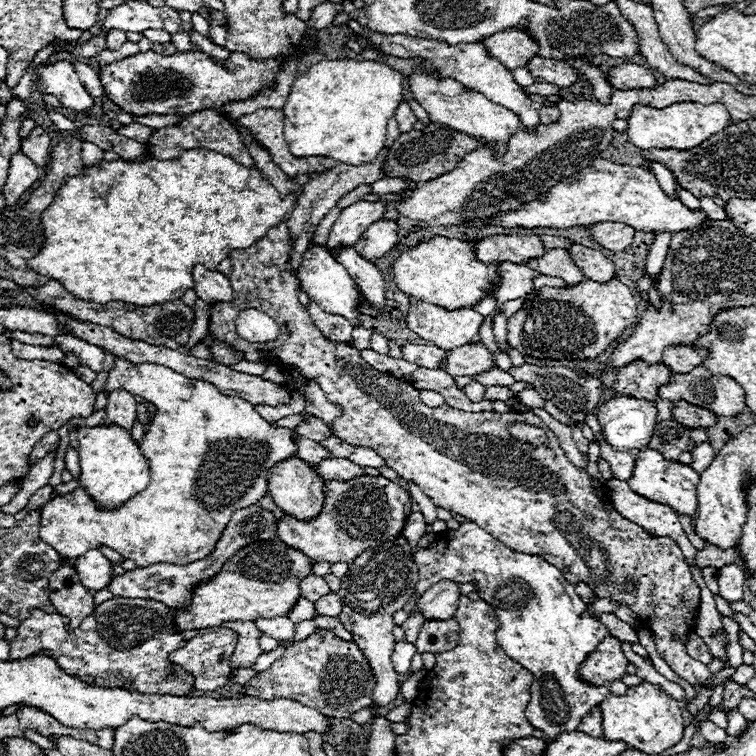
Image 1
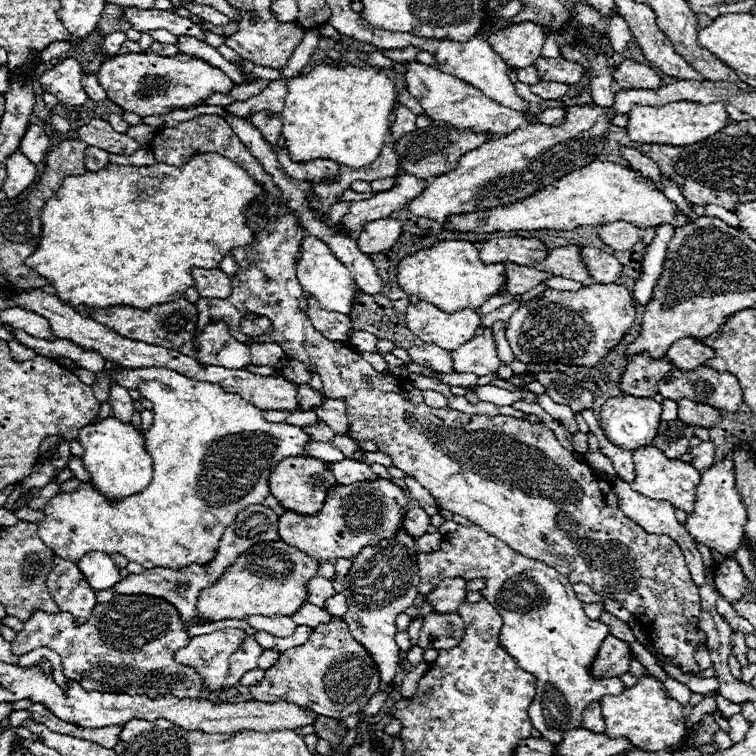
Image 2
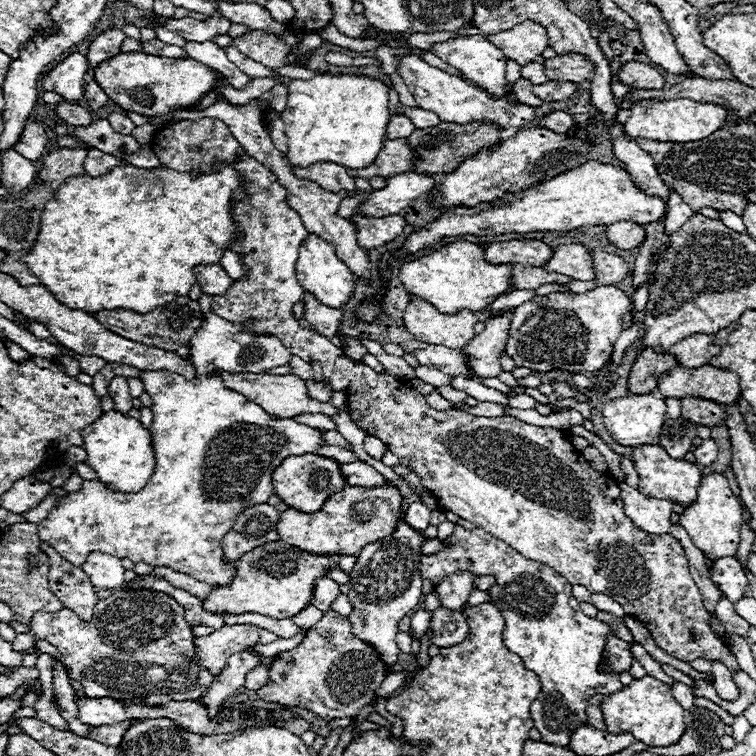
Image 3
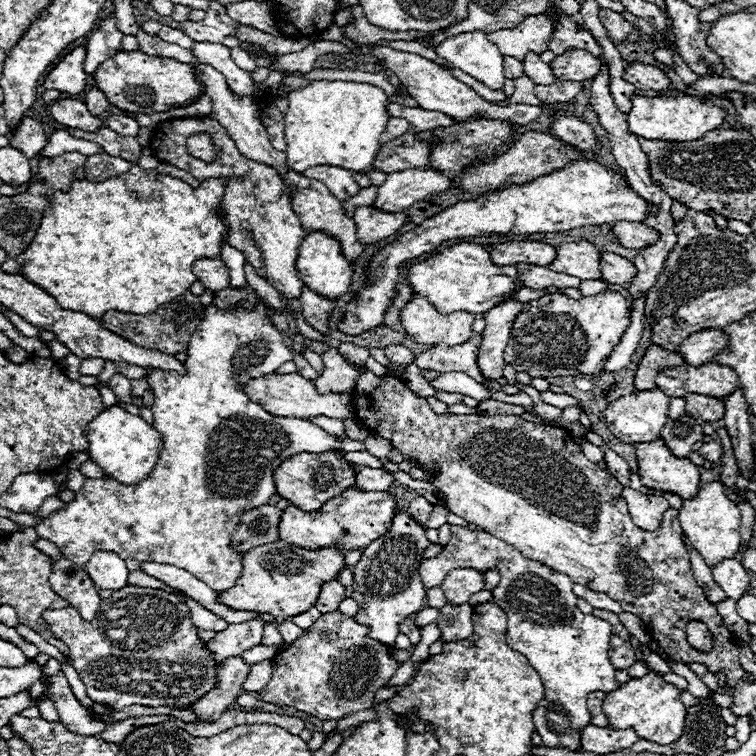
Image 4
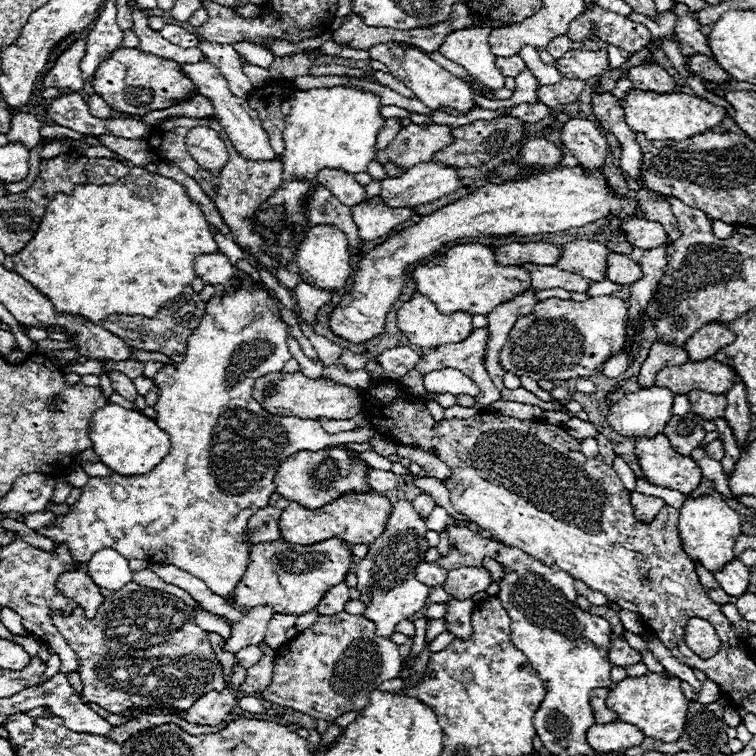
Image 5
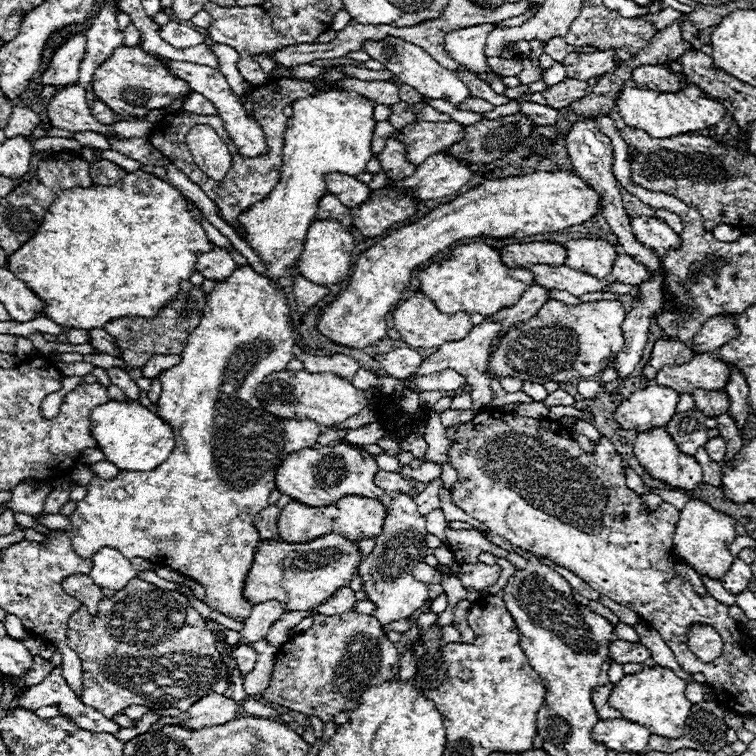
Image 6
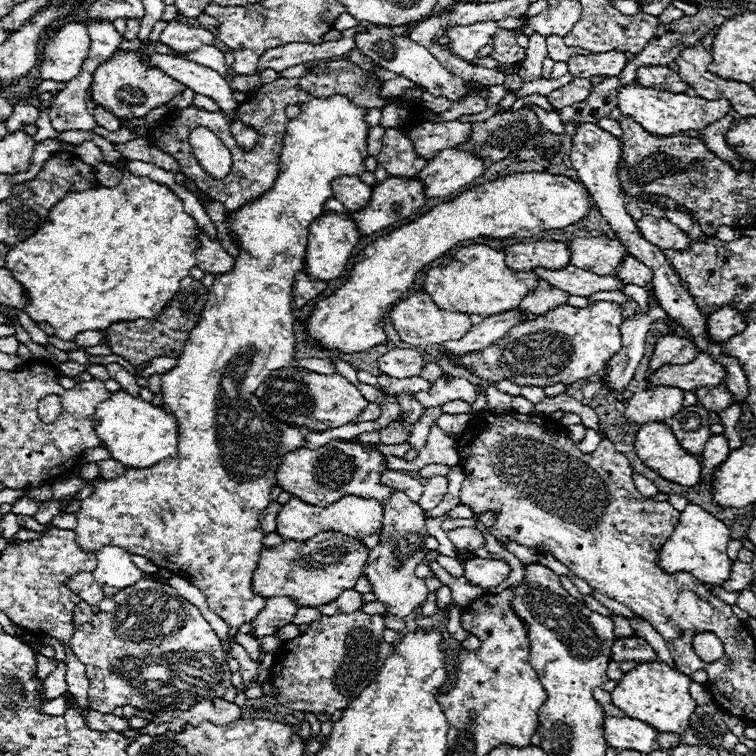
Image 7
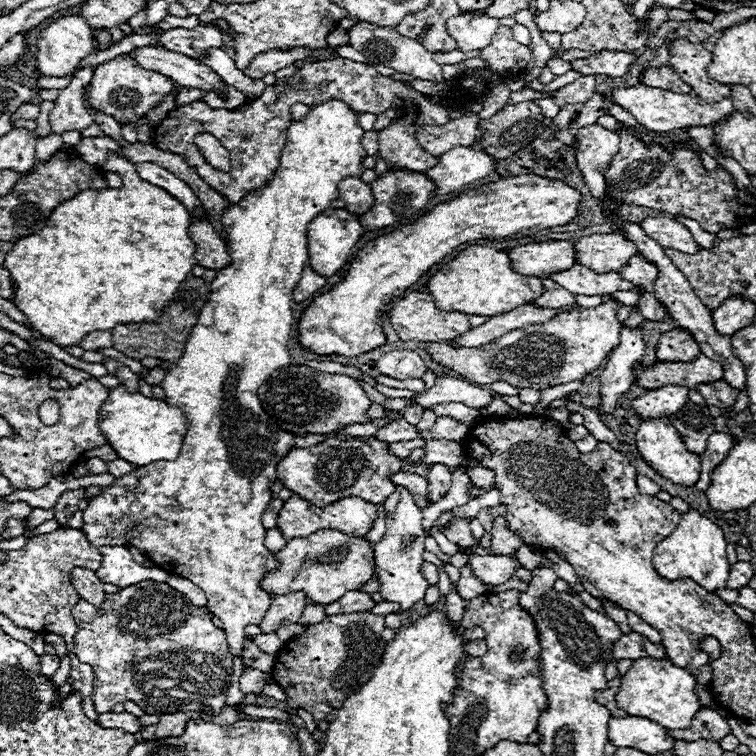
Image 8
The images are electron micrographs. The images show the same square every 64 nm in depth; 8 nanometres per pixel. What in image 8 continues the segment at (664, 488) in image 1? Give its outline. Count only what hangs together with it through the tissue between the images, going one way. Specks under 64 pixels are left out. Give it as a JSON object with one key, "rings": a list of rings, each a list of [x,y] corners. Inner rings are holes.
{"rings":[[[654,418],[654,420],[646,420],[640,424],[638,432],[636,432],[636,448],[640,452],[640,456],[664,478],[668,478],[674,484],[682,484],[682,486],[694,486],[700,478],[700,458],[692,452],[686,450],[686,446],[682,444],[678,432],[674,430],[674,426],[668,422],[668,418]]]}

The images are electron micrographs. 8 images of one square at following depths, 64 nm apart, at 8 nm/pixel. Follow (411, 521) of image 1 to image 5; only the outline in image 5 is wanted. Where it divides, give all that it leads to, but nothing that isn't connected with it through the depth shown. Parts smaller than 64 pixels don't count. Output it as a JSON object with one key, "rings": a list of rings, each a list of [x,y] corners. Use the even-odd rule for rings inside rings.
{"rings":[[[420,494],[420,496],[416,496],[416,498],[412,500],[412,506],[414,506],[414,510],[416,510],[422,518],[428,518],[436,504],[434,504],[434,500],[432,500],[428,494]]]}

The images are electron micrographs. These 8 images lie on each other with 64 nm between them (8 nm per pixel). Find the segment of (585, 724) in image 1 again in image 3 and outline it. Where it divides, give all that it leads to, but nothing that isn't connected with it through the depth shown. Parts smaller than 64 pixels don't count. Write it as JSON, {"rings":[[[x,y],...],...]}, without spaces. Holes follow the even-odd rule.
{"rings":[[[594,696],[586,704],[586,726],[592,726],[596,730],[606,730],[604,716],[602,716],[602,710],[600,710],[600,700],[602,700],[602,696]]]}

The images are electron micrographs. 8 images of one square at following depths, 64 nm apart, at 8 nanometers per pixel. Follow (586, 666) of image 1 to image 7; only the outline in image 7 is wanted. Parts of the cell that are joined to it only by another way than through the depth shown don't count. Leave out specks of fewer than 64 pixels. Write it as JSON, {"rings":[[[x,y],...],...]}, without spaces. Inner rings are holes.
{"rings":[[[638,636],[632,638],[618,638],[612,646],[612,660],[616,662],[652,662],[656,660],[656,652]]]}

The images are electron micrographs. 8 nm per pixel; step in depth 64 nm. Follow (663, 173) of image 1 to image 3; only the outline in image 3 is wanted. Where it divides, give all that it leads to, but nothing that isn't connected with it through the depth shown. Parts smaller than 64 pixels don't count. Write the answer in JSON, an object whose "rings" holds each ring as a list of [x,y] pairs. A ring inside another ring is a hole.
{"rings":[[[670,190],[670,198],[668,198],[668,214],[666,214],[666,226],[664,226],[664,232],[670,236],[670,234],[674,234],[674,230],[678,230],[688,218],[690,218],[690,214],[694,214],[692,210],[690,210],[690,206],[688,204],[684,204],[684,200],[676,194],[676,192],[672,192]],[[644,282],[642,288],[638,286],[638,288],[634,290],[632,302],[634,302],[634,308],[636,308],[636,310],[644,310],[644,306],[646,306],[646,302],[648,302],[648,294],[650,294],[650,284],[652,284],[652,282]]]}

